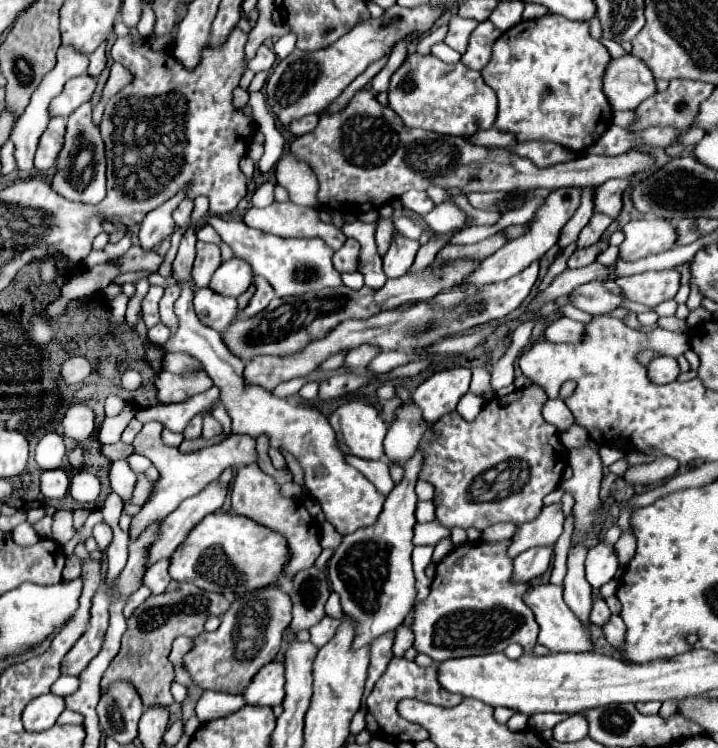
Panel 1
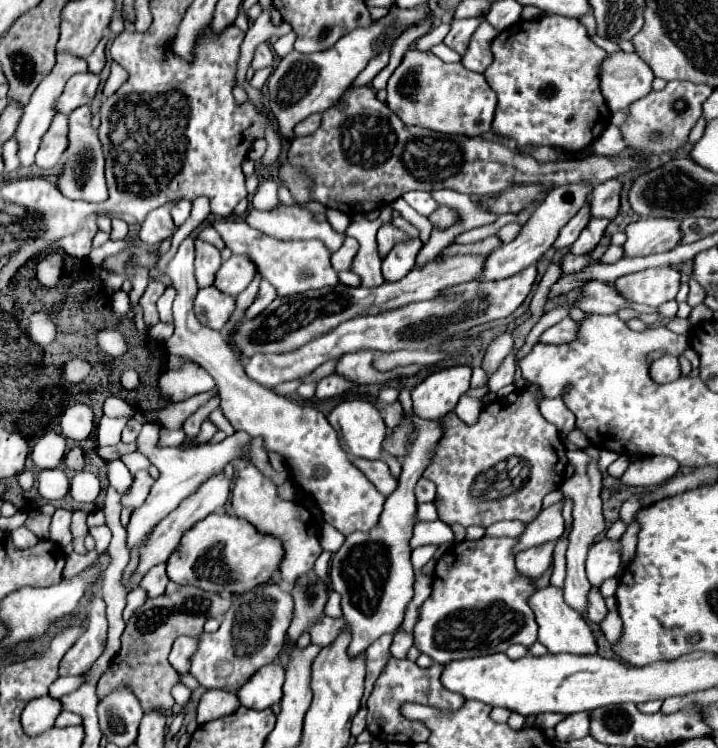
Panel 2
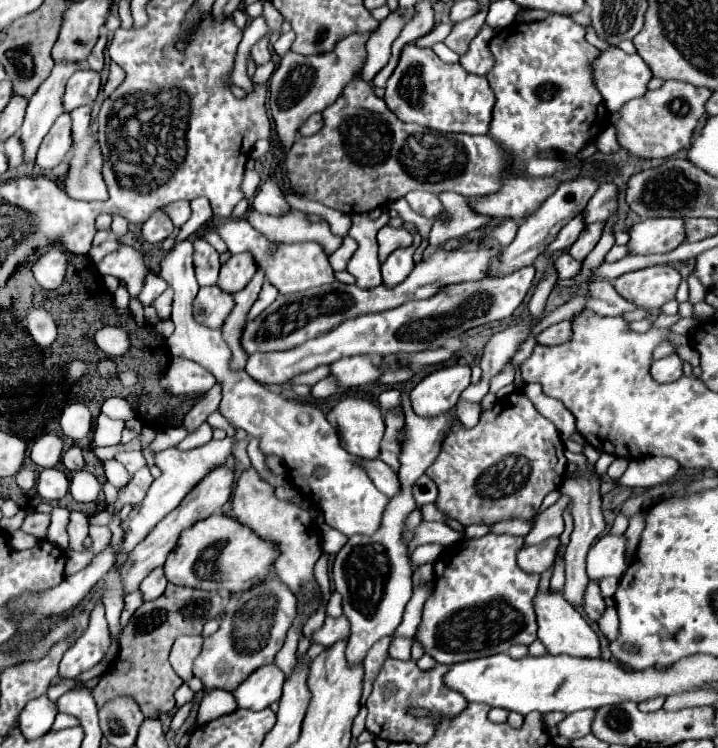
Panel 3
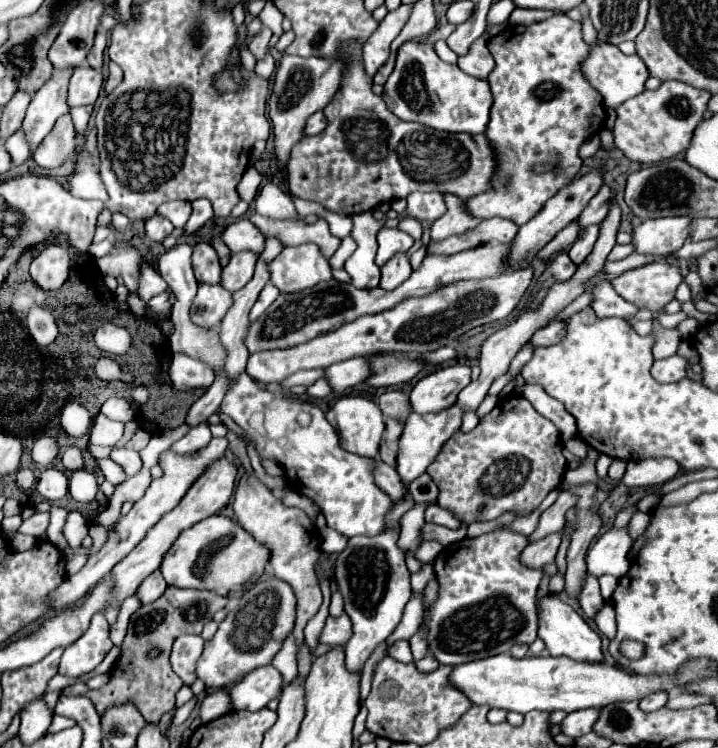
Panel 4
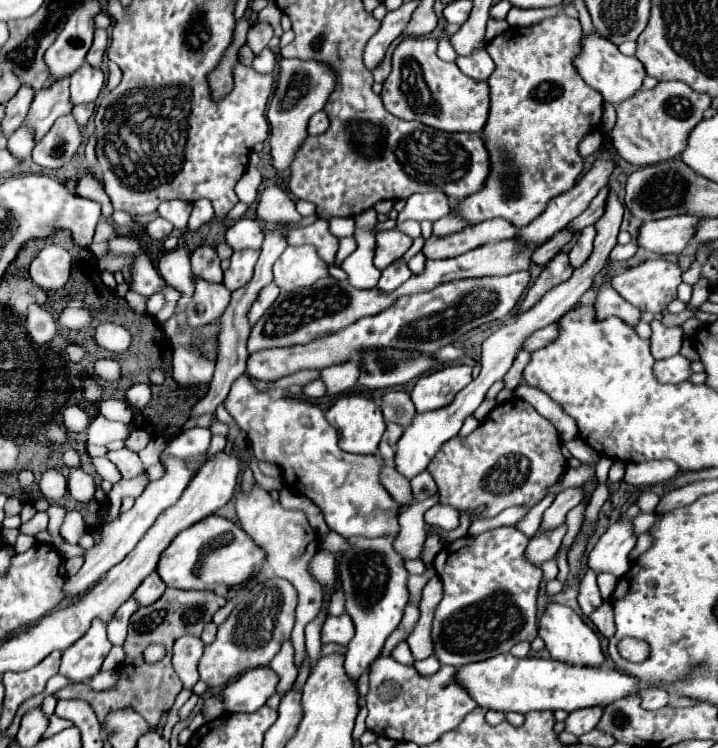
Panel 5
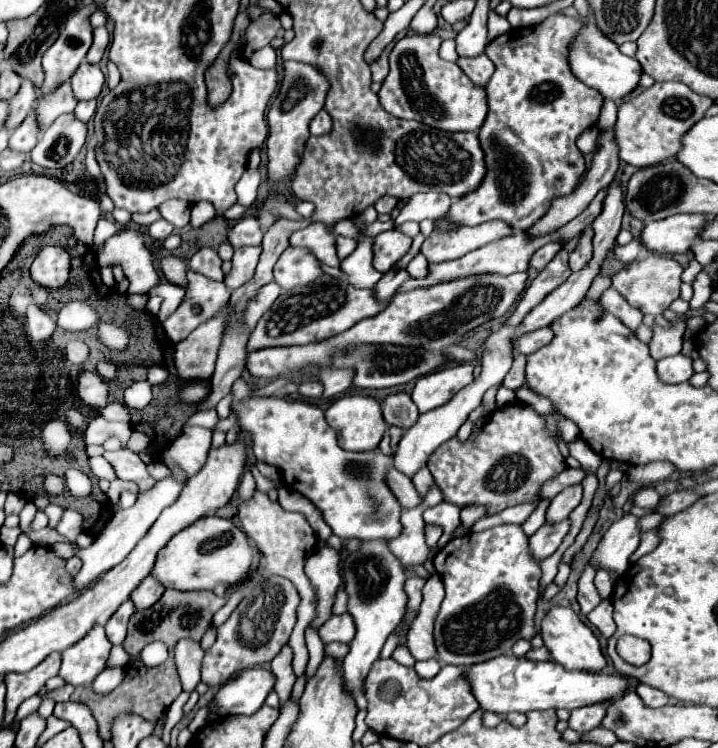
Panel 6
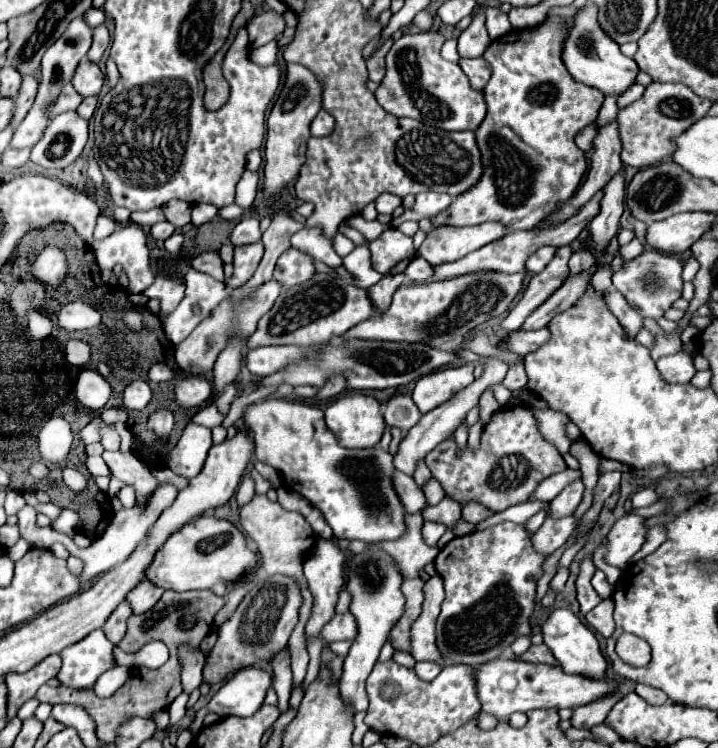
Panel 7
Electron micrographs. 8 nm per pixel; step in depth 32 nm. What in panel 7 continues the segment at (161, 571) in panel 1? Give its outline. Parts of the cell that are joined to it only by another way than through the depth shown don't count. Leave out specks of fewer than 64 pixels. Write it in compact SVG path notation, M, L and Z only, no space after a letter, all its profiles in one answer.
M142 580L136 588L132 588L132 592L128 592L126 602L132 608L132 614L146 614L160 600L162 592L162 588L156 588L154 584L148 584L148 580Z

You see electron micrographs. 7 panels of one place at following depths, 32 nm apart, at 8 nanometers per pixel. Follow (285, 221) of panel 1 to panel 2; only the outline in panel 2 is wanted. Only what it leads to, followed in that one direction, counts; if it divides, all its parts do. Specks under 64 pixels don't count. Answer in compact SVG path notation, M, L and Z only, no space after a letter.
M280 206L270 212L252 208L246 222L276 240L320 240L330 252L336 252L346 238L334 232L328 222L314 220L312 212L298 206Z

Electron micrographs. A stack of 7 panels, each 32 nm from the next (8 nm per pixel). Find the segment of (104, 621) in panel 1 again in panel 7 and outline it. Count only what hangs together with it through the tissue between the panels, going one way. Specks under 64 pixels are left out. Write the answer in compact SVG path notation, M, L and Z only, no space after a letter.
M102 630L90 632L84 640L60 652L62 668L56 678L60 680L62 686L74 690L94 688L100 674L116 666L112 650L114 644L104 636Z

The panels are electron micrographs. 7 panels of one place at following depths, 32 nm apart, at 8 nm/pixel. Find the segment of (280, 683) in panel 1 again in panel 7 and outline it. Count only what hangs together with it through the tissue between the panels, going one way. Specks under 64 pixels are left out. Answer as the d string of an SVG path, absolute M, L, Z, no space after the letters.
M248 666L248 668L242 668L242 670L234 672L230 678L224 680L224 684L222 684L220 690L212 696L212 700L208 702L207 706L196 713L189 729L202 729L203 720L208 712L216 712L216 714L222 716L222 718L226 718L226 716L252 716L252 714L262 706L264 696L266 696L266 690L268 690L270 684L272 684L272 674L270 674L268 670Z

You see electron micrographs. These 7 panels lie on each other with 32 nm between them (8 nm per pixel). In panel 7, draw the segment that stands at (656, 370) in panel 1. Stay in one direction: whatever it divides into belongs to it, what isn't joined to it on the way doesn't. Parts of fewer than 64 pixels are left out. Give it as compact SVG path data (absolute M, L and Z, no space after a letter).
M680 350L672 356L662 356L656 362L656 368L664 380L674 382L674 384L688 384L692 380L692 376L696 374L696 368L692 364L692 356L686 354L684 350Z

